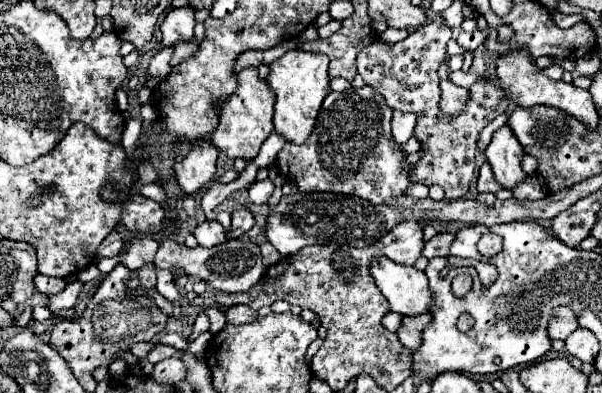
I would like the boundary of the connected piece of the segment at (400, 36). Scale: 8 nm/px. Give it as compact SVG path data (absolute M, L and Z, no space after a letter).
M387 27L387 31L381 33L381 39L387 41L387 43L397 43L397 41L403 41L407 35L409 35L407 29L391 29L391 27Z

